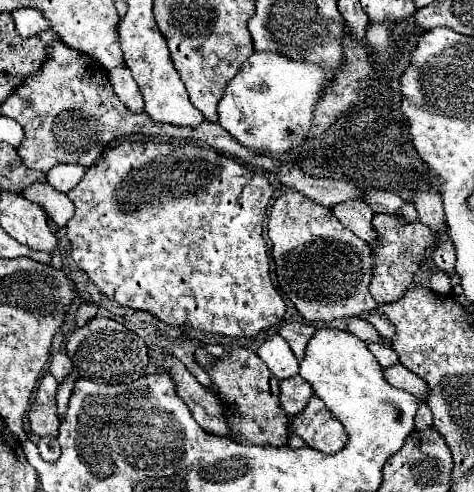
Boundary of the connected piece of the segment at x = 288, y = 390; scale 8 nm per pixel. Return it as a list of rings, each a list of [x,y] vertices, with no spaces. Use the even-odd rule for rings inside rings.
[[[292,376],[280,382],[280,402],[290,416],[300,414],[306,408],[310,396],[314,396],[314,388],[302,376]]]

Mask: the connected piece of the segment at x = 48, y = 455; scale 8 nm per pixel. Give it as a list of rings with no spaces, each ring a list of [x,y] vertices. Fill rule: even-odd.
[[[50,436],[40,438],[40,442],[38,442],[38,450],[40,450],[40,456],[42,456],[46,462],[56,462],[56,458],[60,456],[58,440],[56,440],[56,438],[50,438]]]

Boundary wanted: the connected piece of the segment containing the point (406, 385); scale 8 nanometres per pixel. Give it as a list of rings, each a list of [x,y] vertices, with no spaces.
[[[400,364],[386,368],[386,370],[384,370],[384,380],[386,380],[390,386],[394,386],[394,388],[412,392],[418,400],[424,400],[424,398],[426,398],[428,386],[422,382],[422,378],[418,378],[416,374],[412,374],[408,368],[404,368],[404,366],[400,366]]]

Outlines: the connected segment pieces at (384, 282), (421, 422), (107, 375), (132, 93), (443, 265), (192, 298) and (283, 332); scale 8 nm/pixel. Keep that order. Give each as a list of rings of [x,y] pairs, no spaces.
[[[374,214],[372,228],[376,230],[376,242],[370,244],[374,266],[372,266],[372,282],[368,288],[378,304],[396,302],[414,282],[416,272],[420,270],[420,266],[430,254],[428,250],[436,248],[436,238],[434,238],[434,232],[422,222],[416,220],[406,224],[388,214]]]
[[[418,408],[416,414],[416,430],[418,432],[426,432],[432,426],[432,414],[428,408]]]
[[[92,318],[86,326],[70,334],[66,352],[80,378],[94,380],[98,384],[128,384],[146,374],[148,348],[140,336],[110,318]]]
[[[116,66],[116,70],[108,72],[108,78],[120,100],[126,100],[128,104],[132,104],[132,98],[140,96],[138,84],[134,82],[134,78],[126,66]]]
[[[448,234],[438,236],[438,248],[436,248],[436,252],[434,252],[434,264],[436,264],[440,270],[452,274],[454,262],[456,262],[456,254],[454,254],[452,240],[448,238]]]
[[[124,140],[124,142],[120,142],[118,146],[108,148],[108,150],[106,150],[106,154],[104,154],[104,158],[102,158],[96,166],[90,166],[90,168],[88,168],[88,172],[86,172],[86,176],[84,176],[84,180],[82,180],[76,188],[72,188],[72,190],[68,192],[68,198],[74,202],[74,208],[76,208],[74,216],[72,216],[72,218],[68,220],[68,224],[66,224],[66,236],[68,236],[68,240],[70,240],[70,256],[74,258],[74,262],[78,264],[78,268],[86,272],[86,276],[90,278],[90,282],[92,282],[92,284],[94,284],[94,286],[96,286],[96,288],[98,288],[104,296],[108,296],[112,302],[118,302],[120,306],[150,312],[150,314],[154,314],[158,320],[162,320],[162,322],[166,322],[166,324],[170,324],[170,326],[182,326],[182,324],[188,324],[188,326],[192,326],[192,328],[196,328],[196,330],[216,332],[216,334],[224,334],[224,336],[254,336],[254,334],[256,334],[256,332],[260,332],[262,328],[278,324],[278,322],[282,320],[284,312],[286,312],[286,306],[284,306],[284,302],[282,302],[280,294],[276,292],[276,288],[274,288],[274,284],[272,284],[272,280],[270,280],[268,252],[266,252],[266,242],[264,242],[264,238],[262,238],[262,224],[264,224],[264,218],[266,218],[266,206],[268,206],[268,202],[270,202],[272,194],[274,194],[274,190],[272,190],[270,182],[268,182],[262,174],[256,174],[256,172],[248,170],[246,166],[242,166],[240,162],[236,162],[232,156],[222,156],[222,152],[216,152],[216,150],[214,150],[214,148],[210,148],[210,146],[184,144],[184,142],[160,142],[160,140],[146,140],[146,142],[144,142],[144,140],[134,140],[134,142]]]
[[[288,322],[280,328],[280,336],[290,342],[290,348],[292,352],[296,354],[296,358],[300,360],[304,356],[304,350],[306,350],[306,344],[308,340],[312,338],[314,334],[314,326],[308,326],[308,324],[300,324],[300,322]]]

